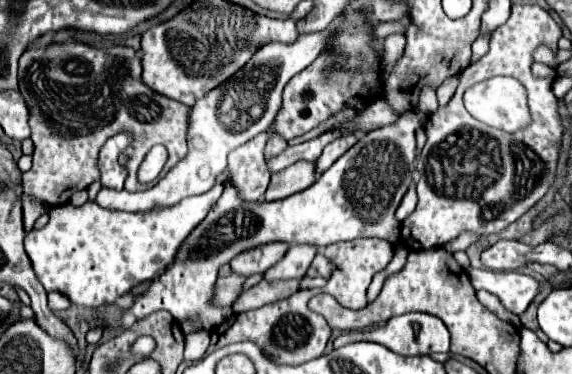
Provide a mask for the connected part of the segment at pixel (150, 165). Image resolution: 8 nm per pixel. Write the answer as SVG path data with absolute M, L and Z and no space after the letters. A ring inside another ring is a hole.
M153 146L153 148L149 150L149 154L145 156L143 164L139 166L139 172L137 172L139 182L149 184L149 182L157 180L159 172L161 172L163 166L165 166L165 160L167 160L167 150L165 150L165 146Z

